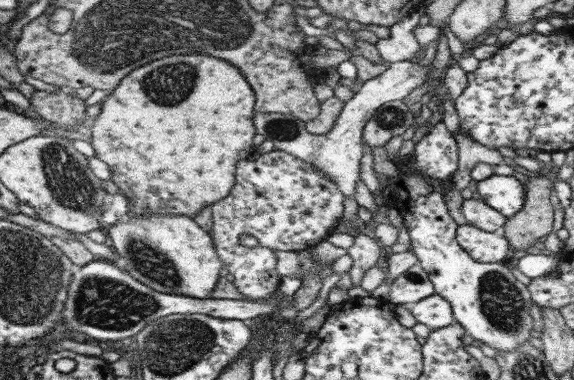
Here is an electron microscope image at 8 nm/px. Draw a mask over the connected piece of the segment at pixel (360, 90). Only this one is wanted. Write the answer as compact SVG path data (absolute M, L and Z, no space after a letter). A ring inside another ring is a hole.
M412 61L388 63L388 67L373 78L363 81L357 87L351 99L341 108L339 117L335 119L333 127L325 135L315 136L305 131L305 123L289 114L253 114L253 126L256 134L260 134L273 143L274 149L285 154L291 154L307 162L315 172L329 177L342 192L343 196L353 198L355 181L359 180L359 166L363 156L362 129L369 120L374 110L379 109L384 103L401 101L413 89L421 86L427 78L427 73L432 69L431 63L417 64Z

